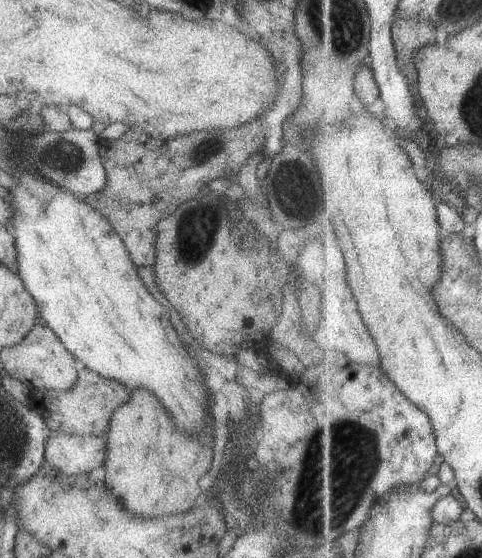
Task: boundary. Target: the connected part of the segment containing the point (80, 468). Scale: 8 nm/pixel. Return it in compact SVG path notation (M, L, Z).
M51 432L45 443L45 461L66 475L87 474L102 465L105 440L93 435L64 435Z

